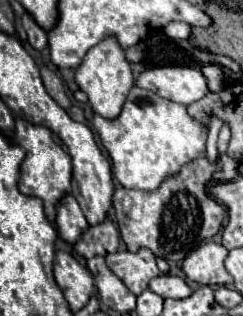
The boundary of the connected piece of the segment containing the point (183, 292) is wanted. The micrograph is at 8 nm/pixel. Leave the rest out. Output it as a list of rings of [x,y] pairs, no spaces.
[[[169,274],[155,276],[149,282],[149,288],[163,298],[187,298],[191,294],[191,288],[185,284],[185,280]]]

